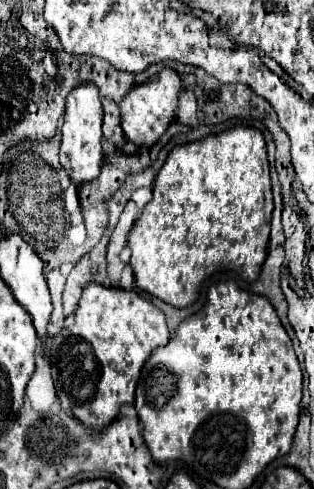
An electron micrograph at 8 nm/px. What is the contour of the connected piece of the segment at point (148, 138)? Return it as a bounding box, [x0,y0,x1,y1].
[120,68,182,146]

